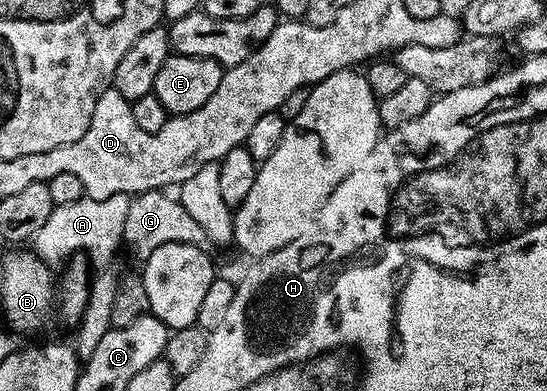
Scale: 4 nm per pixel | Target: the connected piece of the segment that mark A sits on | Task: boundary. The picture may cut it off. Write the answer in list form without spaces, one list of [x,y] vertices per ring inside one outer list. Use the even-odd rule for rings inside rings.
[[[116,194],[107,200],[83,198],[69,206],[54,206],[52,214],[48,214],[48,222],[44,222],[34,235],[33,251],[51,266],[61,265],[81,254],[95,269],[107,267],[113,261],[110,259],[117,254],[118,247],[123,247],[130,202],[129,195]]]

